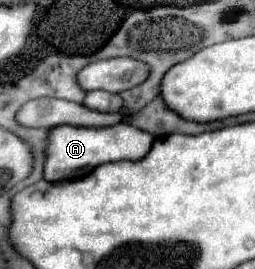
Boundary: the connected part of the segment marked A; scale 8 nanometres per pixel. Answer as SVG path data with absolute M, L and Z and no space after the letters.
M119 123L111 127L87 129L73 125L59 125L51 129L49 145L47 145L47 163L45 163L45 179L47 181L63 181L75 179L91 173L91 169L111 163L111 161L141 161L147 155L155 137L147 131L141 131L129 123Z

